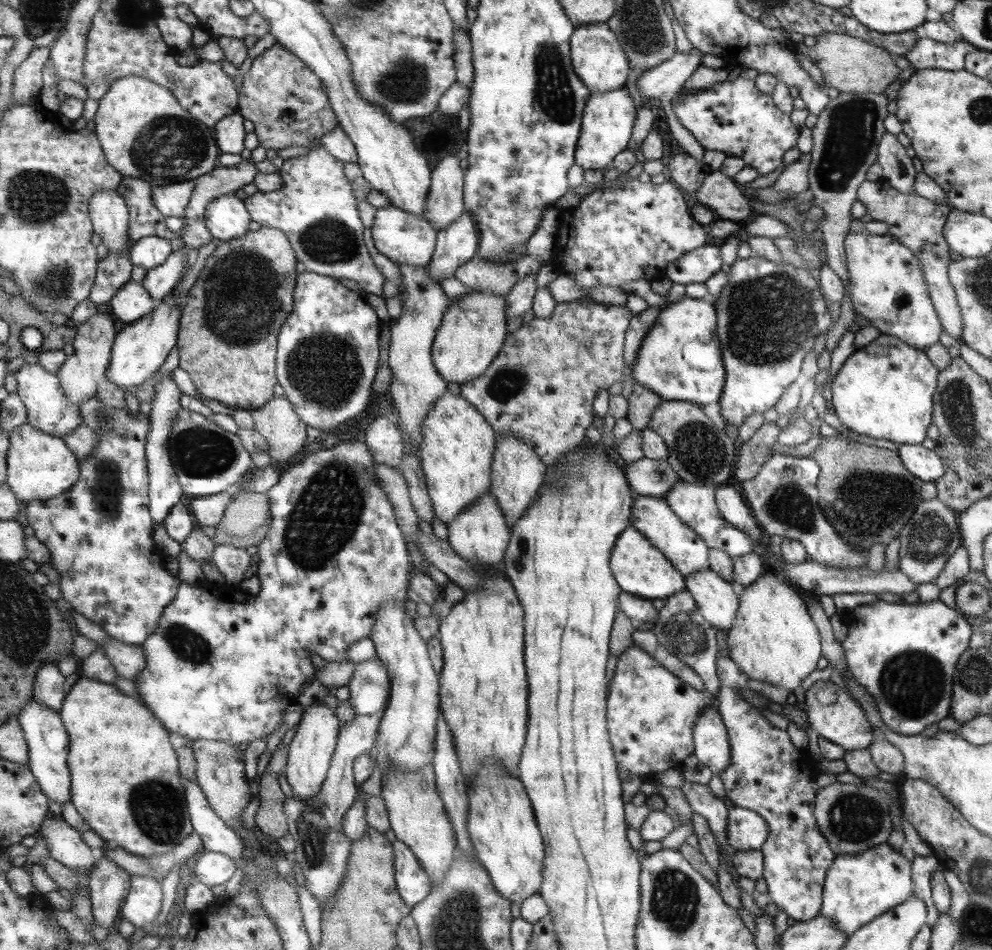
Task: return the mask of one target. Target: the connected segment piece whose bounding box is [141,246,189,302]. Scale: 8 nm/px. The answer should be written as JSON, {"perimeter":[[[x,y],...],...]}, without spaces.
{"perimeter":[[[181,246],[155,268],[146,270],[141,283],[153,300],[161,302],[175,288],[187,268],[189,250]]]}

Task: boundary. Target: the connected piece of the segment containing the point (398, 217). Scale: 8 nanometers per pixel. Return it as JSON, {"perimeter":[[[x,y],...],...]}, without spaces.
{"perimeter":[[[392,204],[378,208],[373,217],[370,233],[375,248],[396,265],[408,264],[413,267],[425,267],[431,262],[436,244],[436,229],[425,218],[395,208]]]}

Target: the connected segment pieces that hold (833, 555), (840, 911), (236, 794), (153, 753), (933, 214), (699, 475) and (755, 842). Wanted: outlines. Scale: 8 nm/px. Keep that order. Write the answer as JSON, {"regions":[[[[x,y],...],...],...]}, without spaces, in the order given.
{"regions":[[[[773,453],[751,480],[741,483],[741,488],[750,514],[763,535],[781,536],[799,542],[804,547],[808,560],[821,565],[841,569],[865,567],[867,553],[853,549],[823,516],[816,484],[819,476],[820,466],[811,456],[793,457]]],[[[879,844],[865,852],[836,855],[825,875],[820,915],[833,920],[841,932],[853,934],[912,895],[911,870],[912,862],[888,844]]],[[[194,740],[190,747],[195,757],[195,780],[200,785],[208,804],[212,806],[213,812],[239,835],[237,818],[251,801],[251,792],[245,784],[243,774],[243,755],[237,746],[217,740]]],[[[80,676],[65,697],[61,716],[69,731],[71,802],[85,826],[104,841],[114,842],[129,854],[141,857],[171,851],[194,831],[185,802],[185,788],[177,776],[177,758],[167,740],[167,729],[140,701],[123,694],[114,684]]],[[[882,178],[874,182],[865,180],[857,187],[856,200],[867,208],[865,214],[871,218],[871,221],[887,224],[886,234],[896,237],[901,244],[913,250],[913,256],[921,262],[928,292],[944,332],[955,340],[960,339],[964,332],[964,321],[955,289],[948,280],[948,266],[952,261],[949,259],[948,243],[943,234],[945,220],[948,219],[952,207],[945,203],[929,201],[915,193],[900,193]]],[[[661,401],[654,408],[648,422],[648,428],[653,432],[656,432],[663,439],[668,450],[668,457],[666,461],[672,468],[673,472],[677,474],[679,479],[688,481],[691,484],[713,484],[715,486],[724,486],[727,482],[727,478],[731,476],[733,462],[736,462],[735,446],[725,446],[725,444],[715,446],[717,436],[721,436],[721,434],[719,434],[719,432],[715,432],[715,430],[709,430],[709,426],[711,426],[711,424],[709,424],[709,418],[707,418],[707,414],[703,414],[703,412],[699,410],[699,406],[693,406],[693,403],[679,401]]],[[[735,805],[727,809],[727,842],[733,851],[759,850],[767,838],[768,824],[759,813]]]]}

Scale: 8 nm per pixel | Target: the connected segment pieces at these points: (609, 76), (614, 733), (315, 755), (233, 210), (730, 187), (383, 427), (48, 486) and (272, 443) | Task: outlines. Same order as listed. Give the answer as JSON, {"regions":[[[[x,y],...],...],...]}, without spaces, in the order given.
{"regions":[[[[587,23],[575,26],[571,37],[572,70],[580,78],[581,83],[592,92],[609,92],[625,87],[626,77],[630,74],[627,54],[617,41],[616,34],[607,23]]],[[[635,645],[629,646],[618,657],[613,678],[609,680],[607,700],[609,740],[617,768],[639,777],[651,777],[652,774],[673,768],[682,769],[683,758],[695,750],[693,723],[697,715],[701,715],[703,708],[709,705],[716,706],[716,698],[711,693],[698,691],[692,685],[685,684],[680,677],[670,673],[653,657],[649,657],[643,649],[636,648]]],[[[324,704],[311,705],[302,709],[297,729],[288,744],[287,764],[285,765],[285,779],[298,800],[312,799],[323,786],[339,738],[339,730],[340,721]]],[[[234,193],[221,195],[207,204],[203,221],[212,238],[220,241],[240,238],[247,234],[249,216],[243,208],[243,202],[235,198]]],[[[719,171],[709,172],[691,199],[706,206],[719,219],[737,223],[755,215],[741,187]]],[[[376,416],[365,426],[363,440],[376,464],[399,468],[405,444],[393,422]]],[[[29,423],[15,428],[9,449],[7,484],[24,504],[35,500],[49,500],[64,495],[77,486],[81,478],[81,464],[76,453],[61,437],[51,436]]],[[[285,396],[273,397],[263,407],[250,410],[253,428],[267,442],[269,457],[285,462],[303,448],[305,427]]]]}

